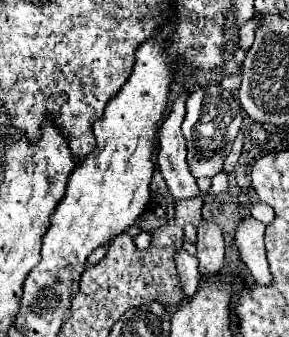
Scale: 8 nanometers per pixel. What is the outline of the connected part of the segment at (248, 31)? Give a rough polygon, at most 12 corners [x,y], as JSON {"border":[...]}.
{"border":[[250,19],[240,29],[240,49],[248,49],[254,41],[258,19]]}

